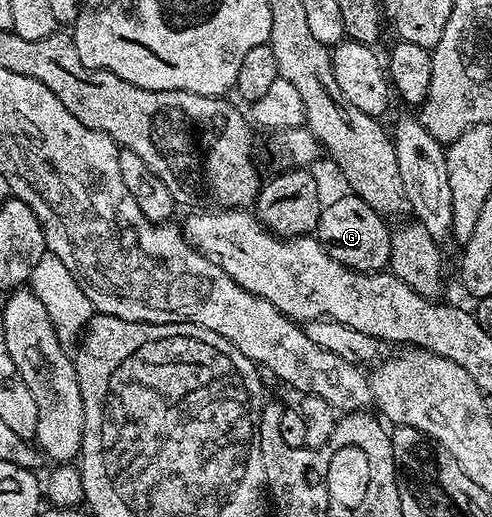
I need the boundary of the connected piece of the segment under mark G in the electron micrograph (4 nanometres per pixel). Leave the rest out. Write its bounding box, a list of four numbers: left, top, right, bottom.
[315,195,391,273]

